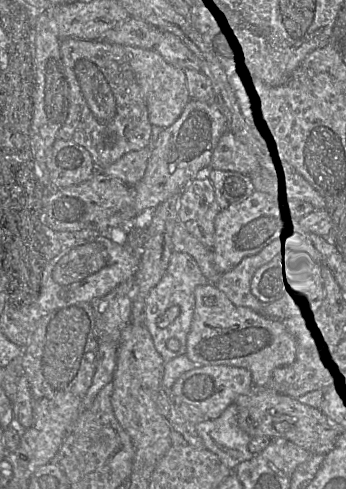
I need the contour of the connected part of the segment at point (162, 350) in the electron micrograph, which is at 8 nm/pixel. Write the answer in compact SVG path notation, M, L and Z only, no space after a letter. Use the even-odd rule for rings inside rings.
M173 251L166 273L159 283L150 290L149 295L146 298L144 324L152 337L156 350L165 362L186 354L186 341L195 309L194 291L197 286L205 285L207 283L206 277L202 274L196 261L190 255ZM171 306L179 306L179 316L167 327L159 328L156 324L156 319ZM170 338L179 340L180 349L178 351L174 352L167 348L166 343Z

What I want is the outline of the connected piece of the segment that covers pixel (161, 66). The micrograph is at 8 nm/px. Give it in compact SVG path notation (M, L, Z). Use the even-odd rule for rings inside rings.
M125 46L124 52L145 100L149 122L152 126L168 128L190 101L185 72L166 63L155 50Z

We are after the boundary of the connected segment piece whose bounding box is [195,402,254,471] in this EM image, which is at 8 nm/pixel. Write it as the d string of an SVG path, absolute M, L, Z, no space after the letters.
M235 402L218 418L205 419L196 424L195 429L204 448L216 454L231 471L254 456L248 449L251 437L238 426Z

